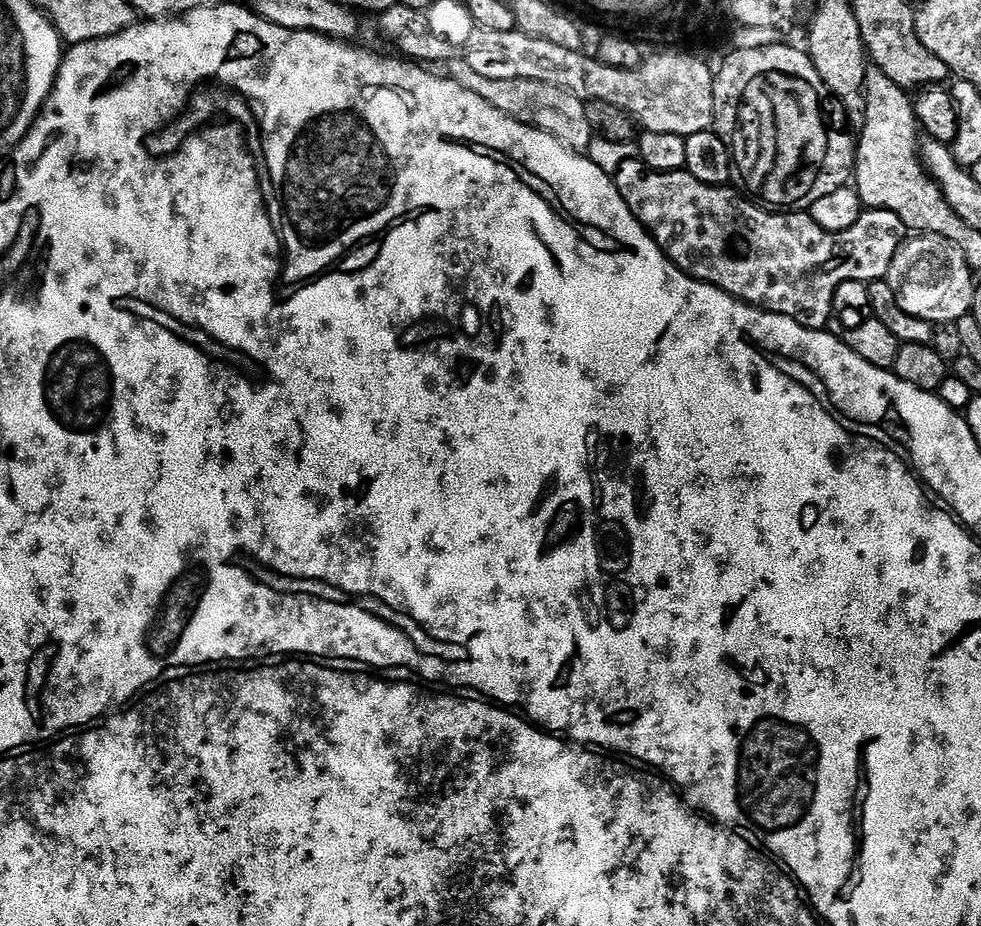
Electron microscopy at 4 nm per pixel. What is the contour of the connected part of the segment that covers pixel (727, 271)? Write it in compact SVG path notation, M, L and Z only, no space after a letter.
M639 158L622 162L614 179L626 206L630 206L641 224L655 235L657 244L667 251L668 259L683 272L728 292L735 300L743 300L753 308L785 316L807 328L824 330L829 327L828 320L833 319L832 307L836 293L832 284L842 286L844 276L865 282L885 279L889 275L887 272L893 271L896 254L906 240L902 218L893 212L865 210L850 231L827 232L818 226L818 222L814 222L807 211L769 210L752 203L735 187L710 186L706 182L698 182L698 178L686 170L654 172Z

